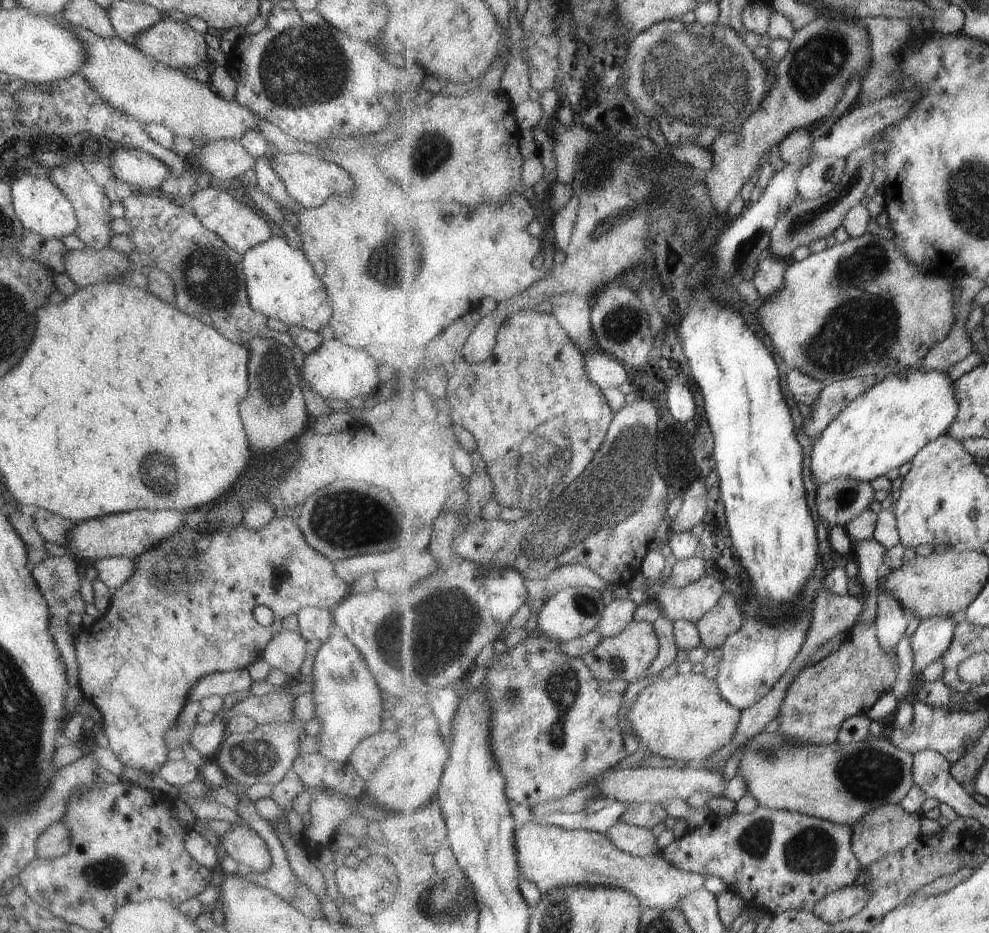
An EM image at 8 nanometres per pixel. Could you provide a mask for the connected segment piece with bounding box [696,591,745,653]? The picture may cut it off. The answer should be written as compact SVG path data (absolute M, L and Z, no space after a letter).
M728 591L724 597L699 622L702 645L707 652L721 649L731 635L739 632L744 626L745 616L740 603Z

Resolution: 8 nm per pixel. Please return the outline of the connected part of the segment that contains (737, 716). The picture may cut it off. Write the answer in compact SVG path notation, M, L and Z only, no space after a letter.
M702 673L676 674L669 678L653 680L645 686L630 706L626 719L628 726L638 738L639 747L649 750L651 754L663 759L672 759L675 763L696 762L703 764L712 754L727 746L735 737L740 725L742 712L724 695L720 693L720 686L707 675Z

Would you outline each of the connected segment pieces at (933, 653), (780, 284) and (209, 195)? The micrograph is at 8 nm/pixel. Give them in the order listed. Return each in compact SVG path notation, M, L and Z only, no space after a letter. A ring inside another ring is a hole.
M933 617L921 621L909 638L913 650L913 671L920 677L924 668L943 658L952 645L956 632L953 617Z
M768 253L759 260L754 270L752 281L759 292L759 299L772 297L773 293L780 293L784 289L784 276L788 268L788 260Z
M213 184L203 190L198 189L186 201L191 213L199 220L201 226L234 252L243 255L249 248L266 242L273 235L273 225L259 212L234 200L227 194L225 187L215 187Z

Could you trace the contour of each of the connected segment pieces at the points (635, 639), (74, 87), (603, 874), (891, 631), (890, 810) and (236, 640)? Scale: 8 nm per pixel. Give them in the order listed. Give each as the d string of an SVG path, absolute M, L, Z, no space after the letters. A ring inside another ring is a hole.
M632 620L625 628L625 632L621 632L615 638L602 640L600 646L591 654L587 654L584 660L597 682L620 682L625 685L636 678L639 680L643 674L650 672L651 665L659 656L660 638L655 626L650 622Z
M73 73L64 79L48 83L49 89L44 93L33 84L26 84L20 90L12 94L14 103L18 109L14 112L13 122L21 123L26 127L35 126L39 132L56 135L73 135L75 132L89 132L97 138L107 138L111 142L119 142L122 147L128 149L141 149L151 154L157 160L161 160L165 166L169 166L169 175L181 177L183 173L190 171L190 164L182 155L167 150L157 145L153 139L147 136L139 123L124 112L109 110L109 106L100 98L100 95L92 89L87 79L81 78L80 74Z
M537 822L521 825L516 834L517 858L520 859L520 872L528 880L535 882L543 896L551 890L561 890L567 886L603 886L628 890L634 894L643 907L667 910L680 908L680 900L689 893L704 887L705 876L699 873L688 873L673 866L663 855L649 855L645 858L629 854L614 846L607 835L589 830L563 830L559 826L543 826Z
M880 580L880 594L877 595L877 636L880 645L889 655L895 655L899 642L907 632L910 617L900 602L888 591L884 590L884 582Z
M888 804L880 806L851 826L853 829L852 845L857 858L860 859L863 868L870 867L898 850L908 847L919 835L921 835L921 819L923 812L910 813L904 806Z
M279 516L271 518L261 530L247 530L241 523L229 528L215 529L211 534L197 534L197 530L190 529L185 525L183 529L177 530L175 534L165 538L163 542L151 546L149 550L139 553L134 562L133 572L121 583L121 586L113 589L106 611L100 615L90 626L81 627L77 638L73 638L74 654L78 662L78 688L83 697L88 699L100 712L105 738L111 752L122 762L123 766L145 770L149 774L156 774L167 762L169 748L163 742L165 732L177 722L177 716L188 700L188 691L201 676L206 676L211 672L233 672L233 670L246 669L246 667L260 657L265 644L276 633L279 633L281 621L291 614L304 607L314 607L330 610L335 608L338 603L349 592L350 587L335 574L333 561L327 560L321 554L312 550L305 543L303 534L297 524L289 516ZM257 606L265 606L273 613L273 624L263 627L255 622L252 612Z

